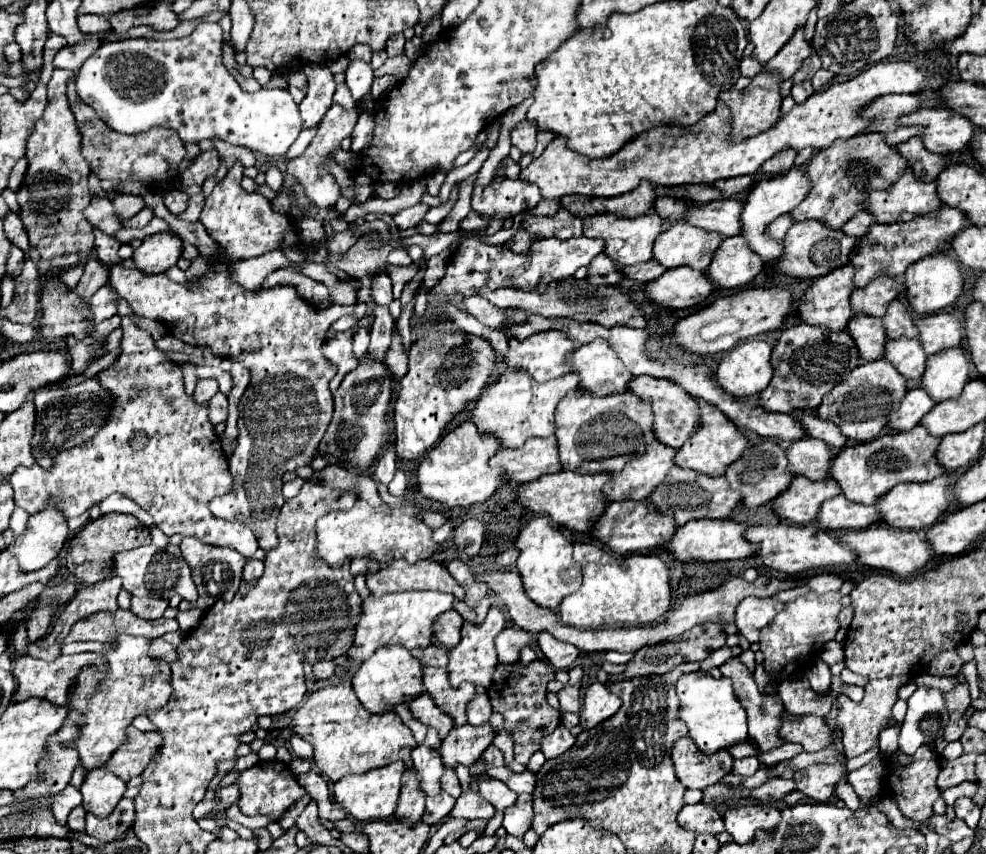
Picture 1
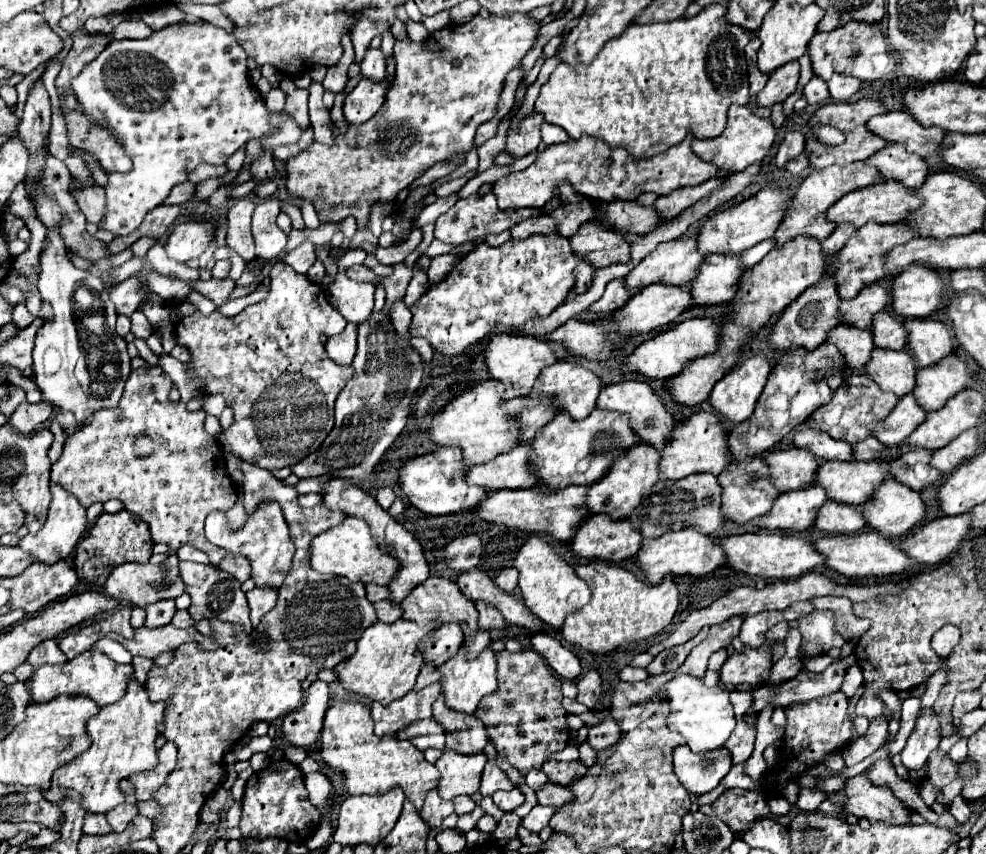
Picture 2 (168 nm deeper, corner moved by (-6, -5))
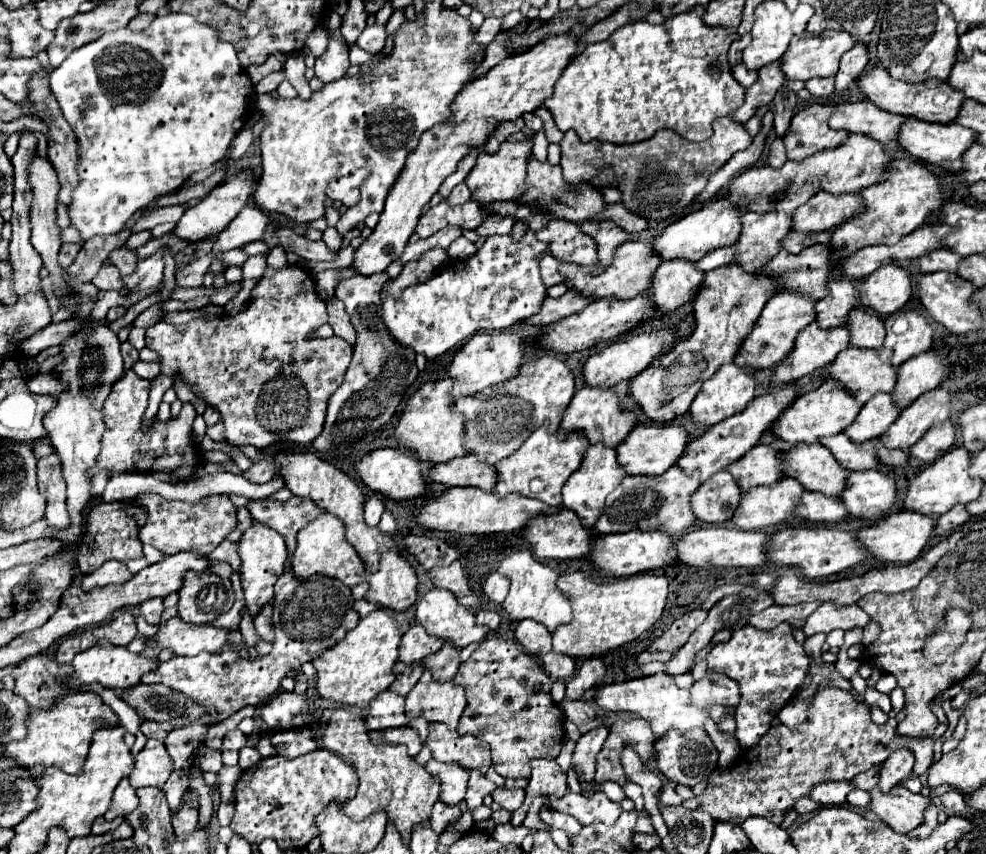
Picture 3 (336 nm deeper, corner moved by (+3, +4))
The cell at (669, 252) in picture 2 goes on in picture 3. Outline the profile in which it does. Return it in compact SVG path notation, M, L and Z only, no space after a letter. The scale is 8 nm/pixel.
M631 241L631 243L623 243L623 247L619 249L619 255L615 255L615 263L611 263L609 271L603 271L599 275L591 275L591 271L595 269L595 265L591 267L579 267L579 265L571 265L571 263L563 263L563 273L567 275L567 287L587 295L587 297L631 297L637 293L645 293L651 283L653 283L653 275L657 271L657 267L663 263L663 257L657 255L655 251L647 249L645 243L641 241Z

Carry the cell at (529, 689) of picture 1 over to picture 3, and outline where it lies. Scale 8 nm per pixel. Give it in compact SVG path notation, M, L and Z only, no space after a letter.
M497 635L485 637L481 641L479 649L467 661L461 663L461 667L455 675L455 683L467 687L467 707L459 719L457 731L461 735L471 731L475 737L489 743L493 765L499 775L503 775L503 777L529 777L531 775L529 761L533 757L555 759L559 755L561 743L565 739L565 729L563 729L565 715L559 709L559 705L551 699L553 679L551 679L551 675L547 675L543 671L543 667L535 661L535 657L531 657L529 653L525 653L519 647L517 641L503 639Z

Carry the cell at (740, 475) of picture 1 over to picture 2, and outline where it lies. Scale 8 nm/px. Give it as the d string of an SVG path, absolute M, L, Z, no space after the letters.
M756 456L748 462L728 464L728 468L718 476L718 484L722 488L724 518L732 520L736 524L746 524L758 516L764 516L772 508L772 502L778 498L778 490L772 486L772 482L768 478L768 466L760 456Z

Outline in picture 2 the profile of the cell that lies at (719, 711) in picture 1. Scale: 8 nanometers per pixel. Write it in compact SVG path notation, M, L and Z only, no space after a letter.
M676 676L664 686L664 692L660 692L656 698L668 700L670 704L668 728L672 728L672 732L682 734L692 752L722 748L732 730L736 728L736 716L728 692L722 688L708 688L700 678Z

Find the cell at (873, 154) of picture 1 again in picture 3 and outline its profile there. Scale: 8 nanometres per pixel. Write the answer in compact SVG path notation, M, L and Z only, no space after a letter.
M749 211L743 217L743 235L739 235L737 255L745 271L759 271L765 267L783 247L781 239L791 233L793 215L783 211L753 213Z

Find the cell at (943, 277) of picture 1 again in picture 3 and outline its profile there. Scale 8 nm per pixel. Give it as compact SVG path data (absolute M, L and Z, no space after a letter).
M893 263L873 271L859 287L863 307L869 307L879 315L891 315L905 307L911 293L911 273Z

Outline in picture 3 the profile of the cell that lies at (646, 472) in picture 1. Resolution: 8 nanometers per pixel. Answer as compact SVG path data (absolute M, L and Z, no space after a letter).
M595 443L587 449L583 467L579 467L563 485L563 507L575 511L581 515L585 527L593 527L599 519L599 515L605 509L605 497L619 487L621 479L625 477L625 467L617 461L617 451L615 447L607 447L603 443Z

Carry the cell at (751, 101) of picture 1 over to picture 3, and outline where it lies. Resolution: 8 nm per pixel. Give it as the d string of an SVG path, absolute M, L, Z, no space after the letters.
M725 115L715 119L713 135L703 143L691 143L675 131L659 131L655 137L631 145L601 141L583 143L573 131L567 131L559 145L563 145L563 177L571 185L587 181L599 167L611 165L619 179L625 179L619 189L623 191L623 203L629 211L639 213L645 219L667 219L675 211L685 209L691 199L703 191L709 175L723 167L737 151L747 149L751 141L753 137L747 133L745 125Z

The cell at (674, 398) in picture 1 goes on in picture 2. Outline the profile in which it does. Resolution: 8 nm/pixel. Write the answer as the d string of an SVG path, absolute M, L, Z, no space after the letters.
M618 382L618 384L608 384L602 388L598 400L596 400L596 408L600 410L614 410L620 414L628 414L628 422L630 428L636 430L636 436L640 436L640 440L644 444L652 444L656 450L662 450L668 442L668 434L674 428L674 418L666 412L666 408L662 406L662 402L658 400L658 396L648 388L648 384L644 382Z

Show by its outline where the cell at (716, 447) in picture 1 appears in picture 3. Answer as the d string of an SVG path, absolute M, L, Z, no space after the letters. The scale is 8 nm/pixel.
M663 423L663 425L639 425L631 435L627 437L627 443L617 445L619 461L627 467L627 473L631 475L663 475L671 465L679 461L679 457L685 453L687 445L691 441L689 431L683 425L675 423Z

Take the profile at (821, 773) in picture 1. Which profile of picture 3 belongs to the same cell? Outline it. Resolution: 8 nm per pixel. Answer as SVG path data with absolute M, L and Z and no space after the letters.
M879 785L871 791L871 801L867 805L883 823L887 823L897 833L909 833L923 821L923 811L929 803L929 797L915 795L903 785L893 787L889 793L883 793Z

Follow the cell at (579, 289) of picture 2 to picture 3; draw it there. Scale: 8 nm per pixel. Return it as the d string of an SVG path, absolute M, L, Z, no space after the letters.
M543 255L543 259L541 259L541 279L547 287L565 283L565 275L559 273L559 265L561 265L561 261L555 259L553 255Z

